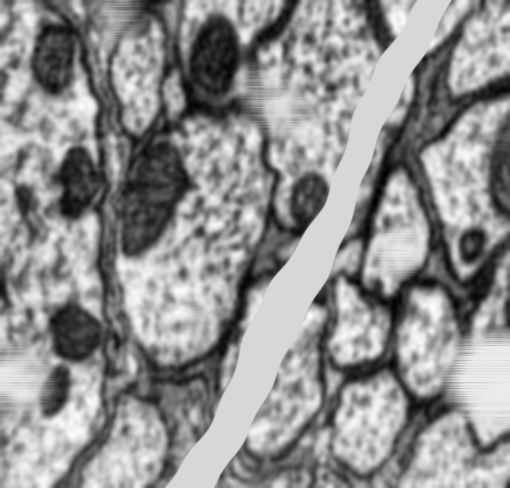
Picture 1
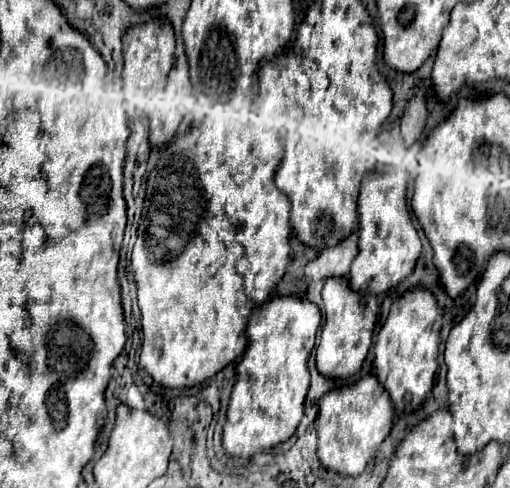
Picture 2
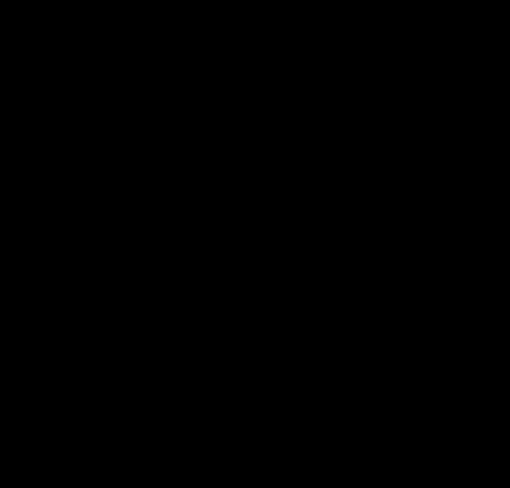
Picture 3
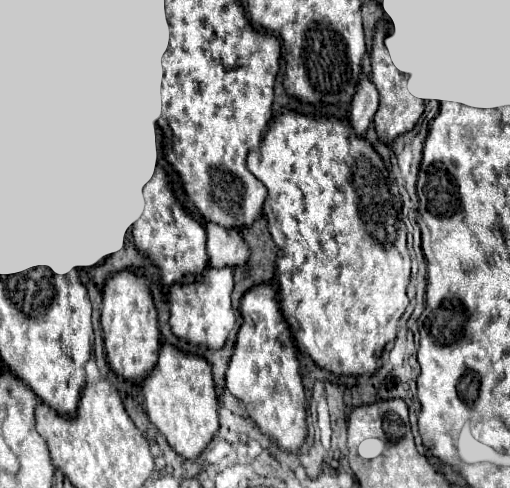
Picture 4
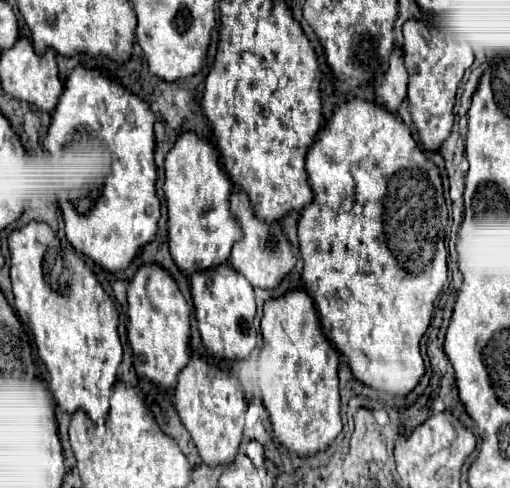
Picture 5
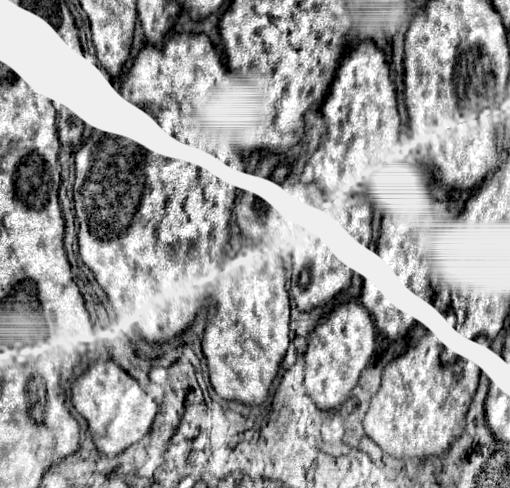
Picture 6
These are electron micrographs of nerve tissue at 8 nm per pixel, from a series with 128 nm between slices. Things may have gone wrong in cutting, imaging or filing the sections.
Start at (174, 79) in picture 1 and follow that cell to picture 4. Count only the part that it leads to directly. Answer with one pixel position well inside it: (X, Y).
(362, 109)

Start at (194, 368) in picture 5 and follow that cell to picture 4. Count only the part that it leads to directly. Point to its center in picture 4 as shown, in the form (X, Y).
(180, 399)

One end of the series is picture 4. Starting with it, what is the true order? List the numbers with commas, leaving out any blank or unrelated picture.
4, 1, 2, 5, 6

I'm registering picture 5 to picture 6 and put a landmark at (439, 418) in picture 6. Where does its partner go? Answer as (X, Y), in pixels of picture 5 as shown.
(112, 465)

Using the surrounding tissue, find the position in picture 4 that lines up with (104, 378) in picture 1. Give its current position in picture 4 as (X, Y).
(420, 374)

